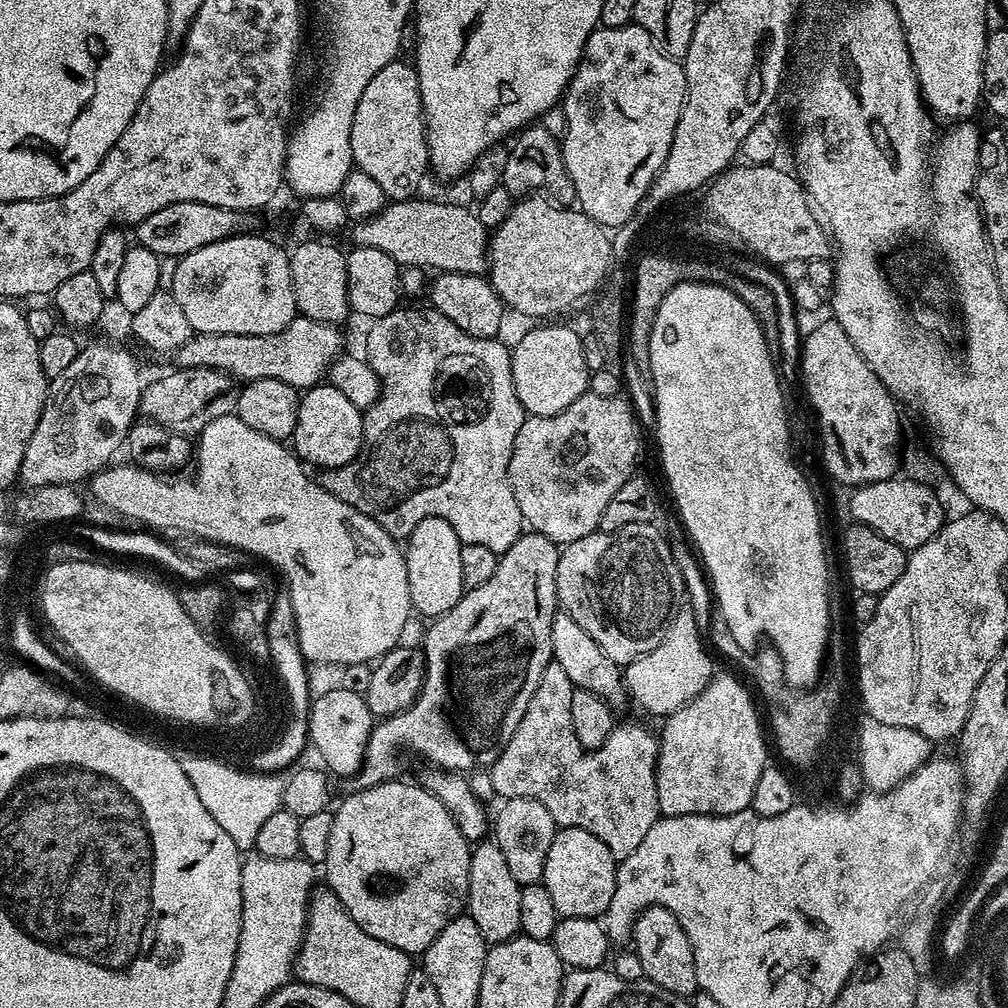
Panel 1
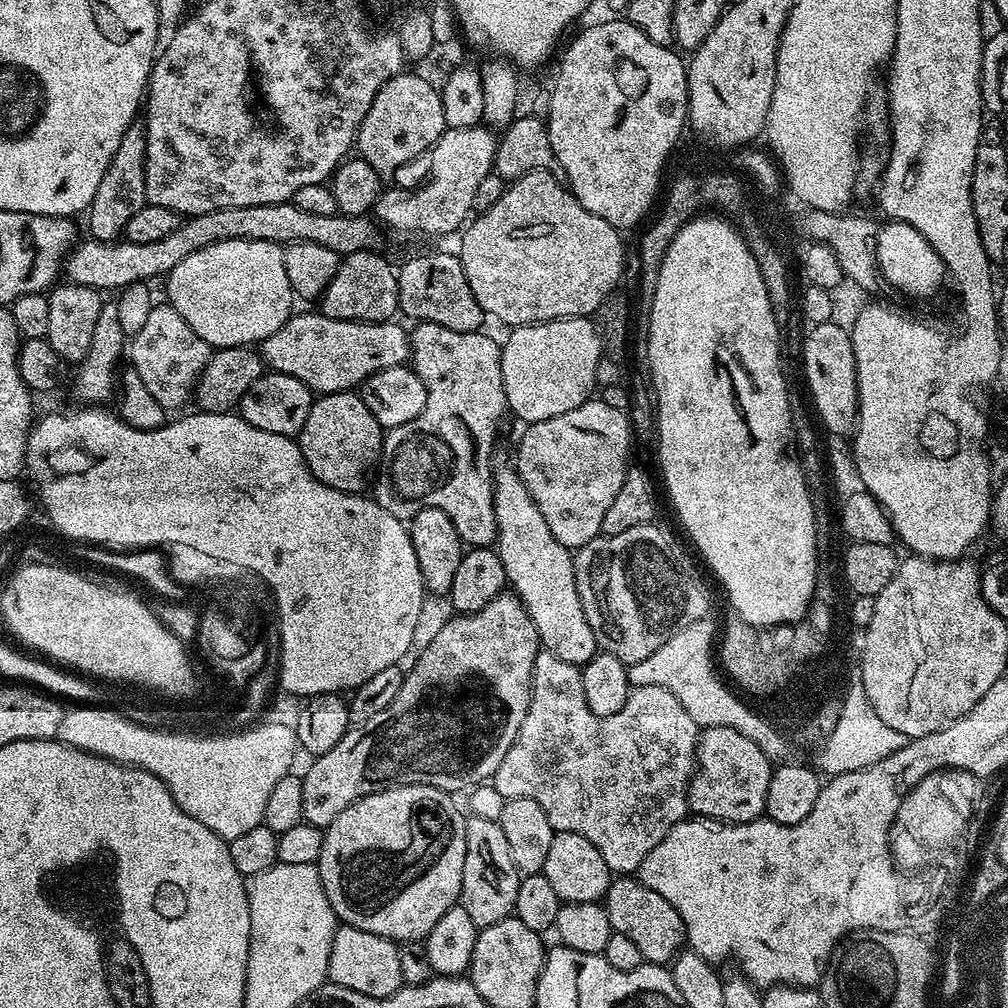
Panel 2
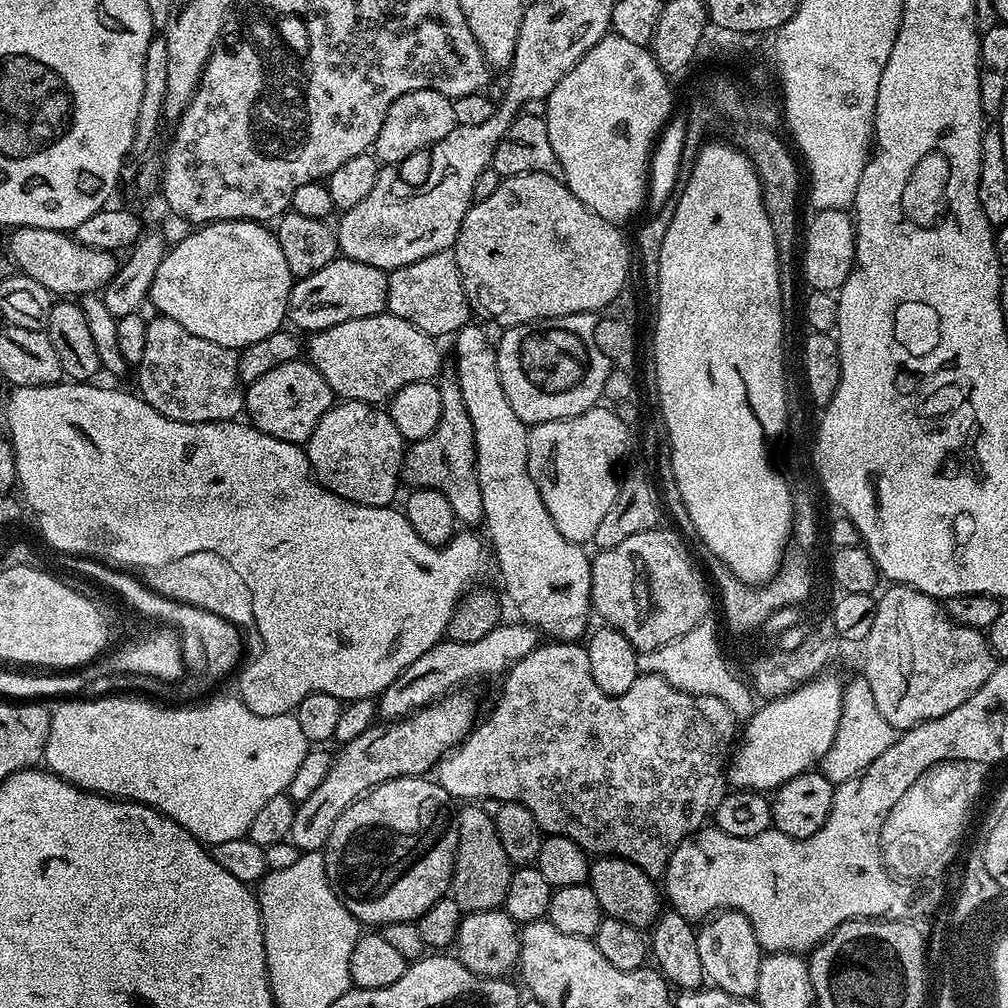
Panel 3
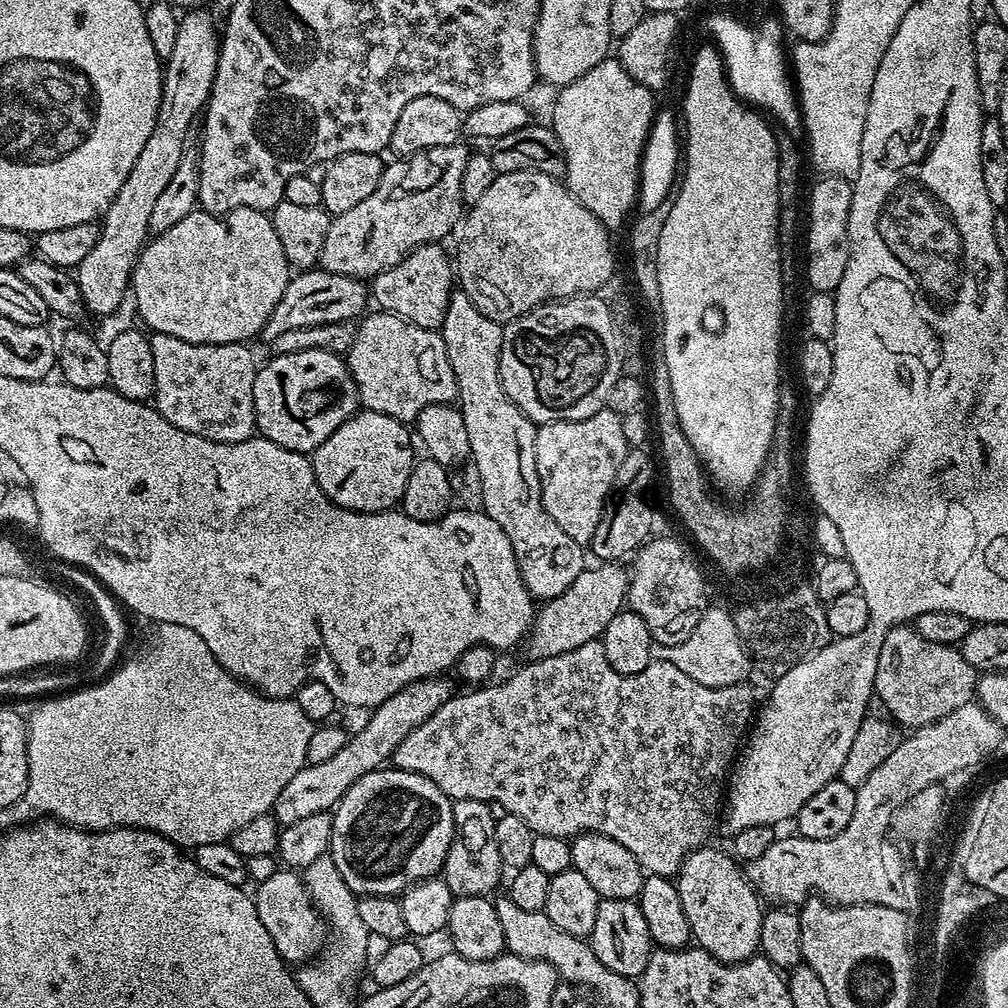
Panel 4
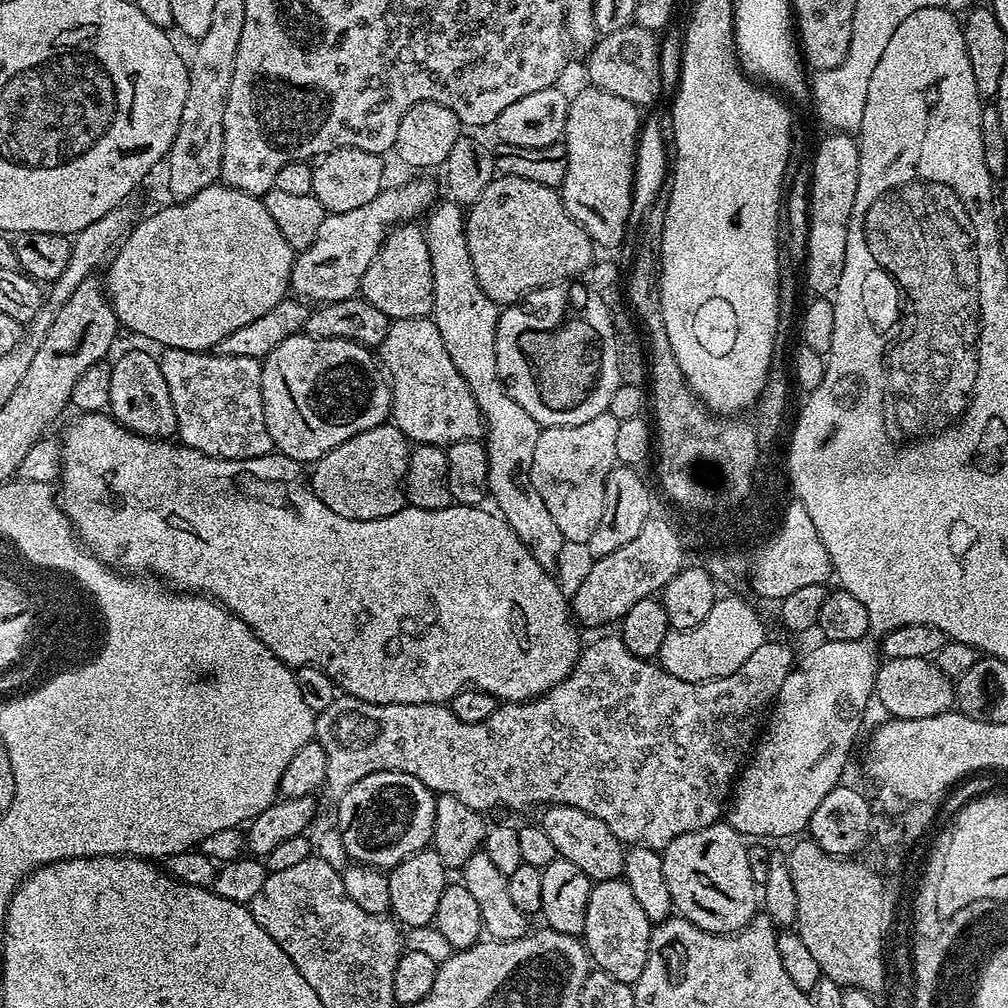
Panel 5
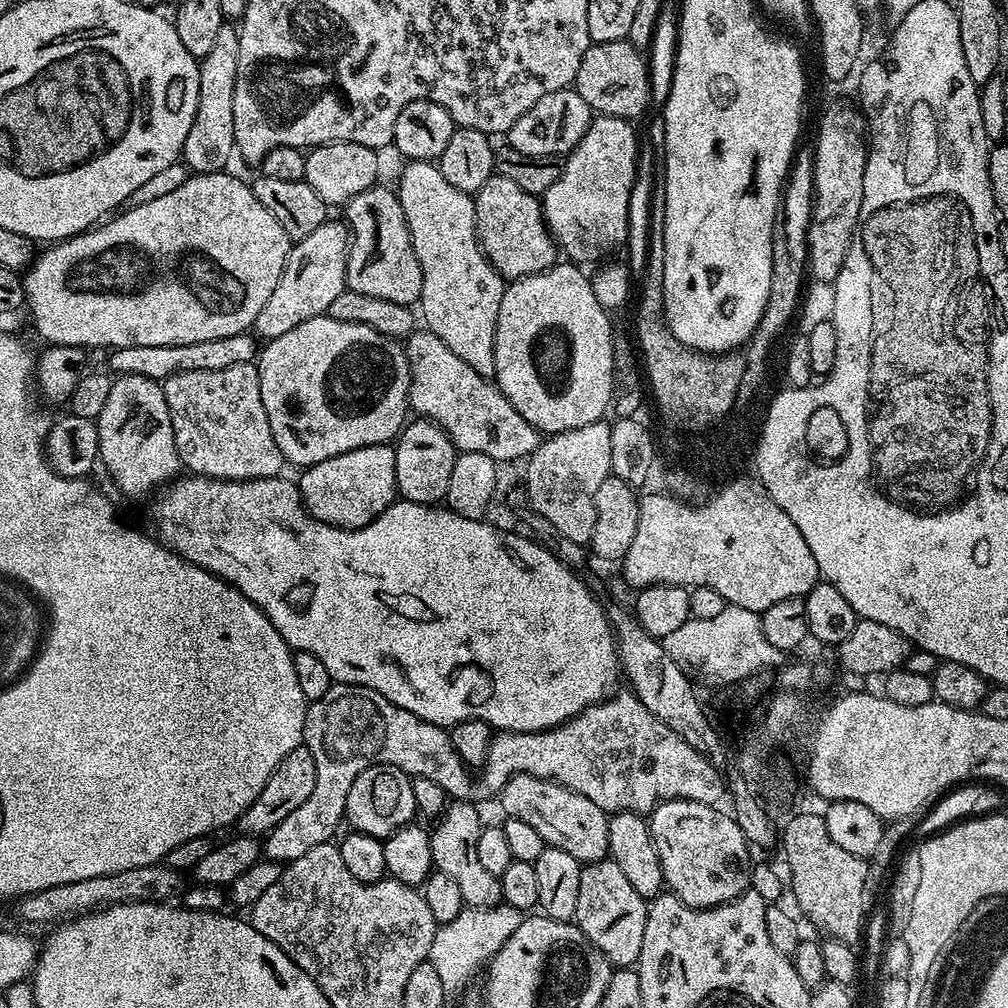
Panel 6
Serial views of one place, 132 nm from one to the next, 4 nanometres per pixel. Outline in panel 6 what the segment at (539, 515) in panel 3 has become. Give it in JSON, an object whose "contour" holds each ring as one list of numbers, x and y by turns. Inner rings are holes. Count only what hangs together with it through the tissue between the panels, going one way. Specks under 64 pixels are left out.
{"contour":[[414,160,403,166,405,168,400,176,398,195,402,214,412,235,418,266,422,266,422,294,418,301,418,312,422,317,423,327,438,334,438,338,442,338,442,342,446,342,446,346,450,346,450,350,454,350,454,354,462,358,462,362,468,363,473,370,478,370,478,374,495,377,494,334,498,326,498,306,502,306,506,281,488,261,476,236,475,199,469,193,450,186,450,182,442,178,435,163]]}

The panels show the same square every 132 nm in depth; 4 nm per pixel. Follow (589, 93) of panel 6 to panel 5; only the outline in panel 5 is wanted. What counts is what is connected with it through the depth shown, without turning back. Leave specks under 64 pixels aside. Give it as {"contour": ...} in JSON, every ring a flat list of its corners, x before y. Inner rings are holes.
{"contour":[[633,22,628,28,603,33,588,56,587,83,637,106,652,104,660,96,660,44,657,33]]}

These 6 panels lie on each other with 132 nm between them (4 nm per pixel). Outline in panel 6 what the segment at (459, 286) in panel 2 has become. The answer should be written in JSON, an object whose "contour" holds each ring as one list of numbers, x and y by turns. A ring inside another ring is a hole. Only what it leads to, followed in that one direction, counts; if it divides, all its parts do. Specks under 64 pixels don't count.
{"contour":[[373,186,362,190,346,205,348,211,347,227,350,229,348,245,348,271,346,284,349,289,358,294,370,294,370,298,386,298,386,302,415,305,422,294,422,266,418,266,418,258,414,254,412,235,408,229,406,218,402,214,400,197,388,188]]}

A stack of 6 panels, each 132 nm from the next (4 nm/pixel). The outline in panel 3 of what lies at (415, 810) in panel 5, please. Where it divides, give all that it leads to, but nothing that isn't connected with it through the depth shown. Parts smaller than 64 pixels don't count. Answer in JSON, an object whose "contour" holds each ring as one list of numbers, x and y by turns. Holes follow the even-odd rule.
{"contour":[[407,776,379,784,371,792,354,801,340,815,338,822,334,822,334,830,329,834,328,843,323,849,326,870,332,883,332,889,336,891,338,898,346,906,346,910,350,910,350,914,354,914,354,918,360,921,361,925,377,924,377,926,383,926,394,922,419,921,420,916,426,914,426,910,430,910,430,906,434,906,434,902,438,902,442,897,449,895,452,887,452,871,456,865,458,834,460,833,458,816,454,808,452,812,452,803,454,803,453,797,435,779]]}

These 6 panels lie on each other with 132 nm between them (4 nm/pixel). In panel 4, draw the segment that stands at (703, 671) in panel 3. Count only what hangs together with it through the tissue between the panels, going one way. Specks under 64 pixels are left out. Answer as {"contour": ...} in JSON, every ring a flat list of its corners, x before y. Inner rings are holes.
{"contour":[[716,606,709,607,708,611,702,614,698,626,694,626,686,642,674,646,656,644,654,656,658,660,674,662,674,666,678,666,682,674,690,674,694,682,702,682,702,686,715,688,729,688,741,683,748,672,748,664,750,666,749,653,736,633,730,612]]}

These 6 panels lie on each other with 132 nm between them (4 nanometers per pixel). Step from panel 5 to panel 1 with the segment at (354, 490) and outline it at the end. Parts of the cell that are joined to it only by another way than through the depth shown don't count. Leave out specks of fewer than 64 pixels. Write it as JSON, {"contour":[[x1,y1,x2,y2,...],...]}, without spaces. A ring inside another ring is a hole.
{"contour":[[321,382,301,395,298,422,292,431,290,444,305,465,319,470,346,466,360,453,363,441,364,412,354,406,354,402,350,402,342,390,333,384]]}

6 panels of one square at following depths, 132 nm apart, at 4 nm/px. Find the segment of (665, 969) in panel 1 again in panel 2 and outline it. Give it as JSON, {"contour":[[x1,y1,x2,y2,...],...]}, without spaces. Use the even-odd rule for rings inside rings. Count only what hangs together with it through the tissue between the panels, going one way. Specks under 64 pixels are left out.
{"contour":[[624,874,613,879,602,903,613,932,626,934,626,938,630,938,634,946,638,946,645,962,671,965,676,955,685,947,684,923,678,910,674,910,674,906,670,906,670,902,666,902,666,898,658,894,658,890,650,890,650,886,643,884,639,878]]}

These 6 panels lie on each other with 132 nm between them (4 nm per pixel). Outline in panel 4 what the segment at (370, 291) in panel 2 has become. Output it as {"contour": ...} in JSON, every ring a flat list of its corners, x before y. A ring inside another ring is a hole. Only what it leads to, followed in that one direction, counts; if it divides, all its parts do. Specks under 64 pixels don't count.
{"contour":[[300,270,289,279,282,298,278,298,278,306,274,306,274,314,270,314,262,336,265,341,270,342,278,338,278,334,286,334,286,330,294,330,298,326,355,321,365,315,364,307,367,304,370,304,370,292,365,281,323,270]]}

